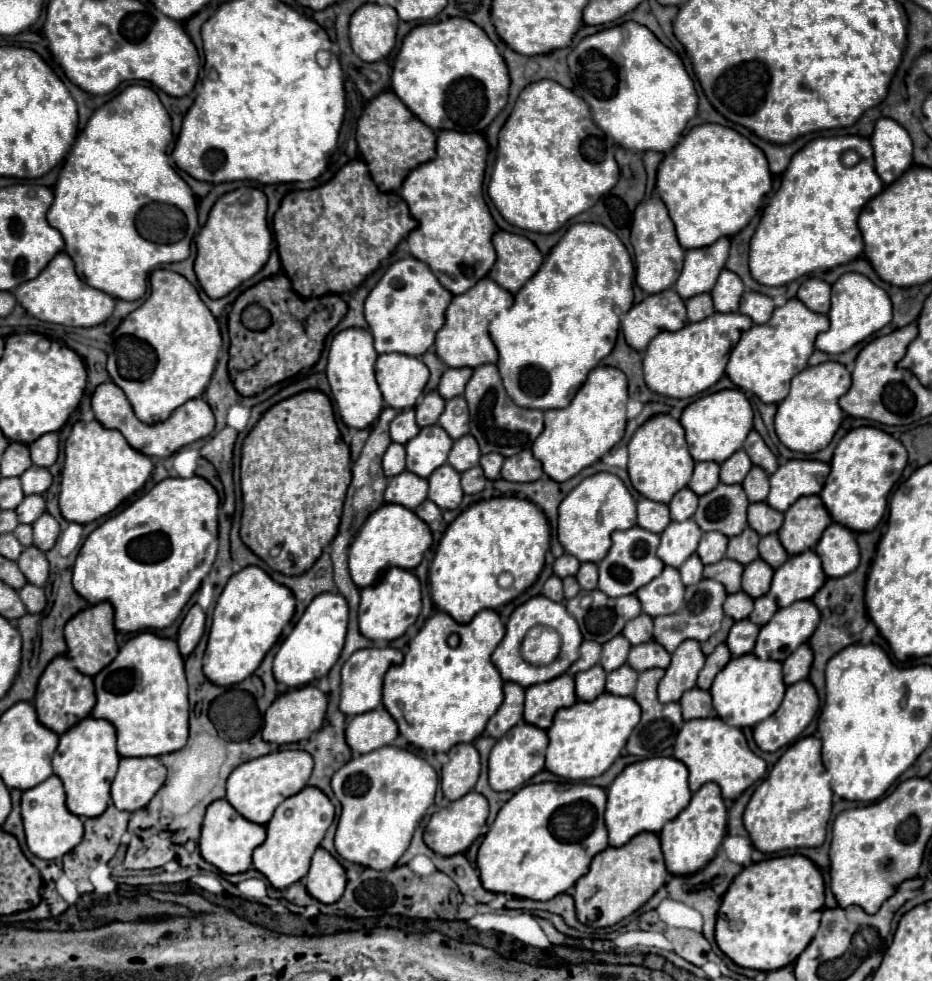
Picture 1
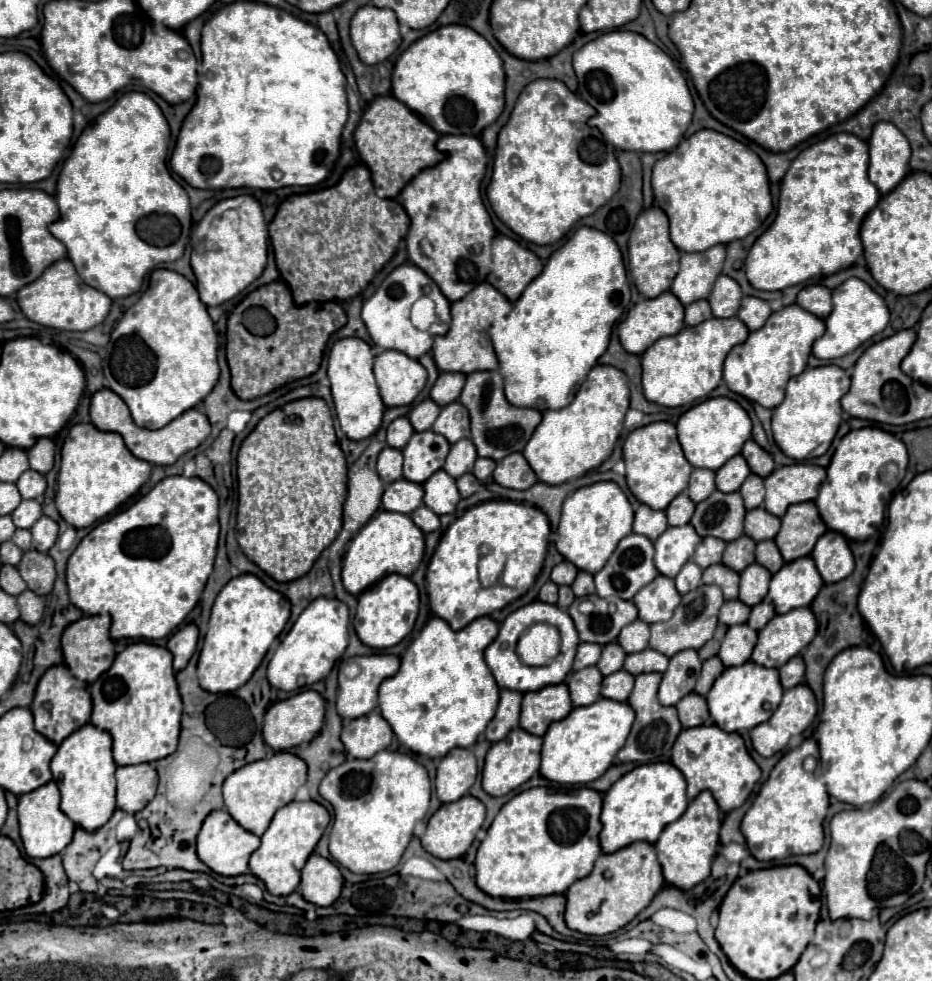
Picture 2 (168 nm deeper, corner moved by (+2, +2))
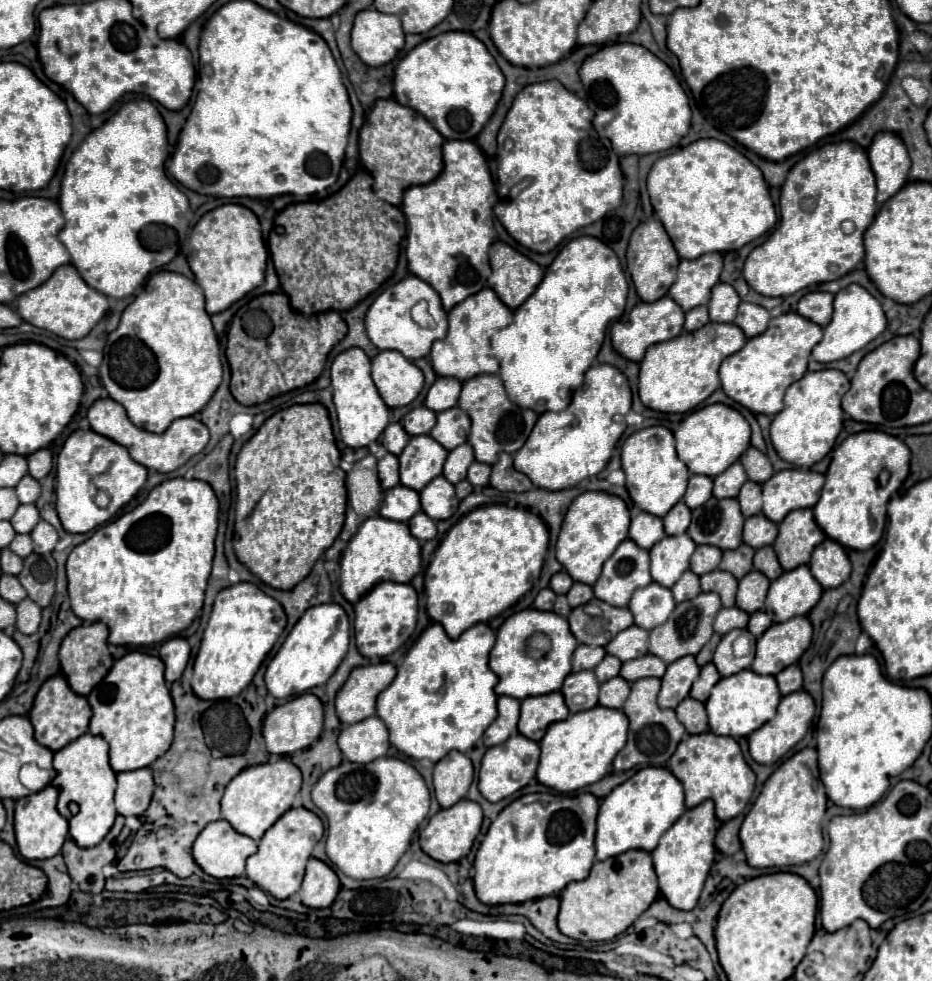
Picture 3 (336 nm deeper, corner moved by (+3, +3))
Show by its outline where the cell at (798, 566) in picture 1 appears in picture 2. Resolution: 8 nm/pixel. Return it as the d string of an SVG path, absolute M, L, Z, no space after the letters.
M800 557L784 563L784 567L772 575L768 599L774 603L776 613L788 613L796 607L808 607L824 585L814 569L812 557Z

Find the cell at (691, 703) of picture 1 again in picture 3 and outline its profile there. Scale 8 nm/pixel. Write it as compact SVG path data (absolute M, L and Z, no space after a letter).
M685 698L679 706L677 706L677 718L679 722L685 726L687 734L701 734L707 730L707 712L705 712L705 704L693 698Z

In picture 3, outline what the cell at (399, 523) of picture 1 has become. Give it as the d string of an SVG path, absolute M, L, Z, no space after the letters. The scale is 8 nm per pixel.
M383 516L367 518L357 534L349 540L341 562L339 562L339 584L341 594L347 602L357 602L361 596L365 596L375 584L381 580L393 580L393 582L411 582L413 576L421 568L421 546L419 540L413 540L413 534L409 532L409 526L405 522L387 520Z

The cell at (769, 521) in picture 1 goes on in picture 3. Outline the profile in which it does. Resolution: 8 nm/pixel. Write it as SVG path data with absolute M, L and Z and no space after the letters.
M757 514L745 520L743 542L749 544L751 548L757 550L757 548L769 546L775 542L775 538L777 538L777 524L765 518L763 514Z

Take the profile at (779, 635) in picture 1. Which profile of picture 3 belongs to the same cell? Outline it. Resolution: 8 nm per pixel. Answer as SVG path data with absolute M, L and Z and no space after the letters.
M797 616L785 624L773 624L757 640L757 654L751 670L757 674L777 676L777 672L801 658L811 644L811 636L813 628L805 616Z

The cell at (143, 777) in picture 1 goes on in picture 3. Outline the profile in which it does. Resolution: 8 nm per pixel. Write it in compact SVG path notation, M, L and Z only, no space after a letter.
M149 768L117 774L115 806L121 816L141 816L153 796L153 776Z

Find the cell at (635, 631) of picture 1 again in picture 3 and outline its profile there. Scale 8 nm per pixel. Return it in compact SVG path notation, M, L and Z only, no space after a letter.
M629 626L627 630L619 632L607 646L609 656L617 656L621 662L629 662L637 656L645 656L649 652L649 632L639 626Z

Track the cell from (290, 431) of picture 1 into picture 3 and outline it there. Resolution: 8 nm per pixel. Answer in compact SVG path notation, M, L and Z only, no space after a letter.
M295 404L273 414L257 434L241 448L235 462L237 504L235 504L235 554L263 584L277 590L291 590L313 568L317 558L335 542L345 522L347 490L345 472L339 468L331 420L321 404Z

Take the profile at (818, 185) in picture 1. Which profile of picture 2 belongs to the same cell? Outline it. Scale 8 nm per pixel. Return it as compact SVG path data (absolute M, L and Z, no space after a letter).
M836 133L804 149L780 183L776 219L748 251L746 277L750 285L762 291L780 291L854 265L862 255L860 223L878 199L878 187L868 179L866 141L852 133Z

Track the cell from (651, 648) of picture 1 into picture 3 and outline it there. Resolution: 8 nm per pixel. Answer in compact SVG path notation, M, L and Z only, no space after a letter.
M641 656L637 660L629 660L621 666L621 672L619 676L625 678L627 682L635 682L635 680L641 680L641 678L649 678L649 676L655 676L655 678L661 678L667 670L667 664L657 658L657 656Z

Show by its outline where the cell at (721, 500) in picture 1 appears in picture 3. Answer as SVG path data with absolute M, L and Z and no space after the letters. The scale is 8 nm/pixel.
M709 498L703 506L693 510L693 520L687 534L695 544L709 544L721 550L741 546L743 514L735 498Z

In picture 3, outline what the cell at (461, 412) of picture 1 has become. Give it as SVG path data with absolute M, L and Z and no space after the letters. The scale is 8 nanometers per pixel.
M453 406L453 408L437 414L437 424L429 432L429 436L433 440L437 440L445 450L451 452L453 448L467 442L469 428L471 428L469 416L459 406Z

